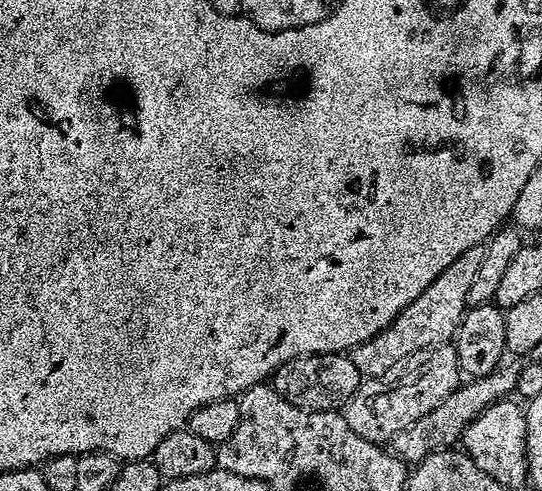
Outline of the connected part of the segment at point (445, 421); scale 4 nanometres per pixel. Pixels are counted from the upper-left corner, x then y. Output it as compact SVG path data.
M510 359L504 361L488 375L471 378L459 384L458 388L450 392L448 398L442 400L432 411L422 415L415 423L410 424L393 437L390 447L394 455L415 465L438 449L455 446L467 426L478 418L484 410L498 401L509 398L514 393L522 366L521 360Z

